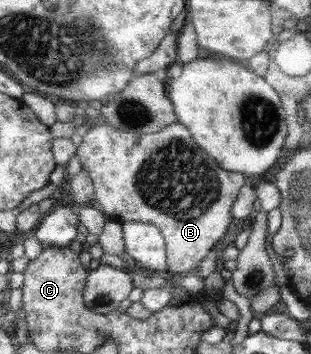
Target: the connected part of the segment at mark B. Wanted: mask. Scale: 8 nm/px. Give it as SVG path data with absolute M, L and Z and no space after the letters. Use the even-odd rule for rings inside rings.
M92 123L77 147L81 168L88 171L93 182L95 199L111 220L144 222L161 230L165 237L166 273L170 275L196 271L212 246L228 232L234 201L246 180L242 173L222 170L190 136L179 123L142 135L123 132L106 123Z

